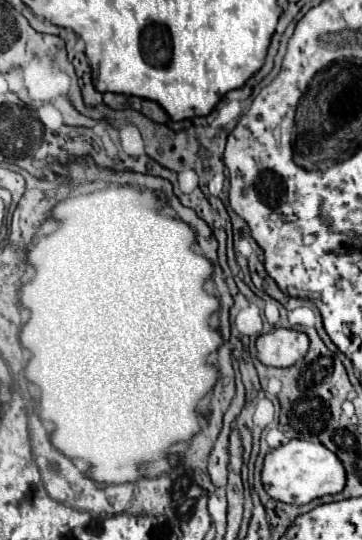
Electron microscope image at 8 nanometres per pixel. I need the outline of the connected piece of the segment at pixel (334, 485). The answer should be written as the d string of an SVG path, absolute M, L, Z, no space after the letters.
M291 439L287 443L279 445L277 449L271 449L265 455L261 479L263 479L265 491L273 499L283 501L283 503L291 503L291 505L305 505L311 499L343 491L343 487L345 487L345 469L339 463L337 455L331 453L319 441Z

